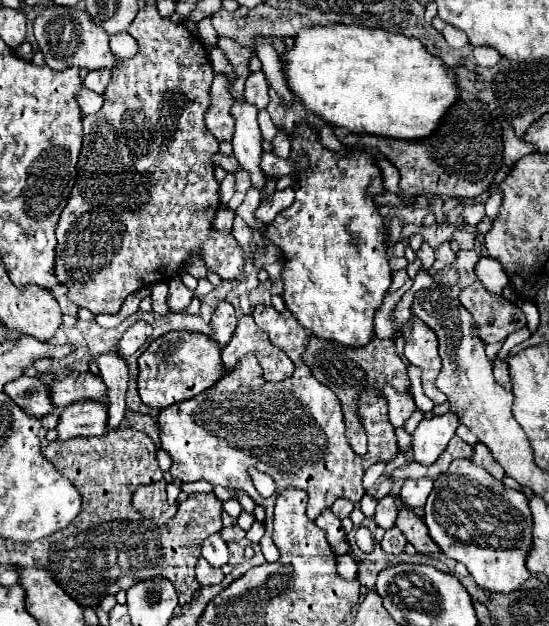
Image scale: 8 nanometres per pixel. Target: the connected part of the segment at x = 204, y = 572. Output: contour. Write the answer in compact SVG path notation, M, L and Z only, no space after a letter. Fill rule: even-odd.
M199 556L195 567L196 578L202 586L210 586L220 584L220 568L214 569L211 565L202 557Z

